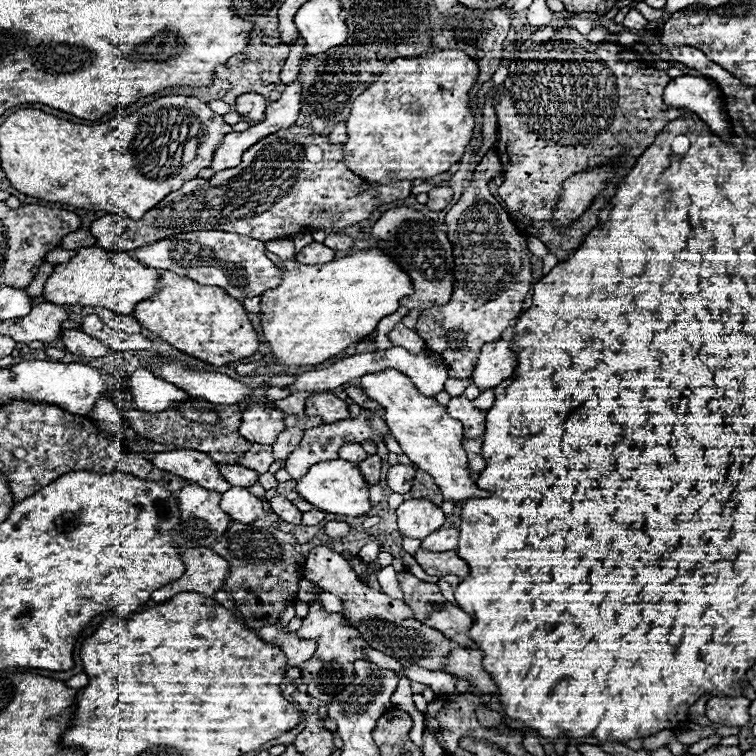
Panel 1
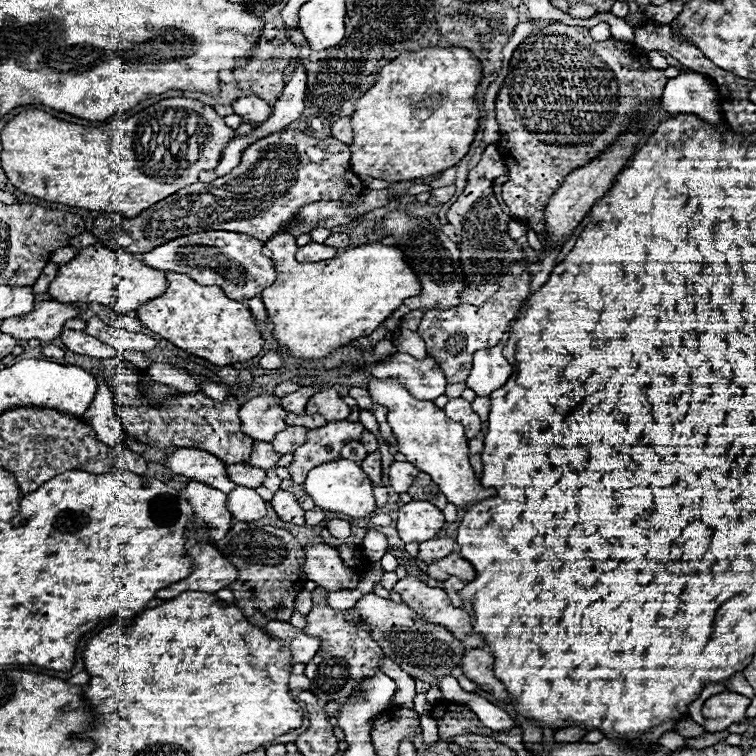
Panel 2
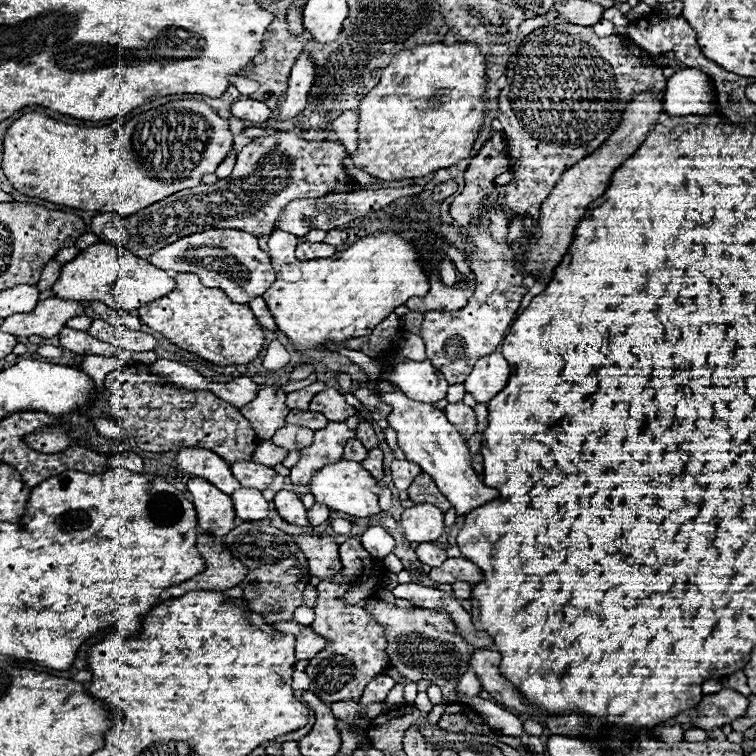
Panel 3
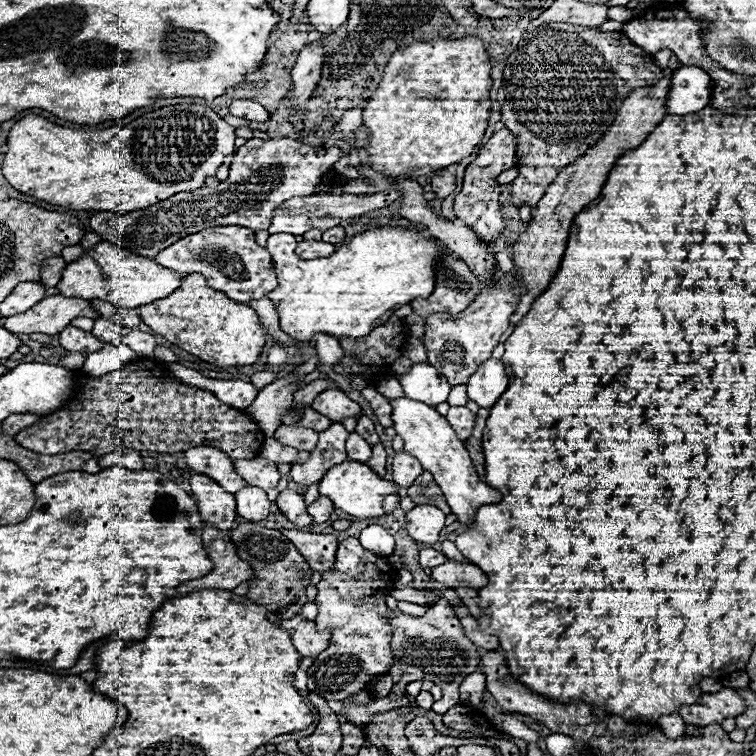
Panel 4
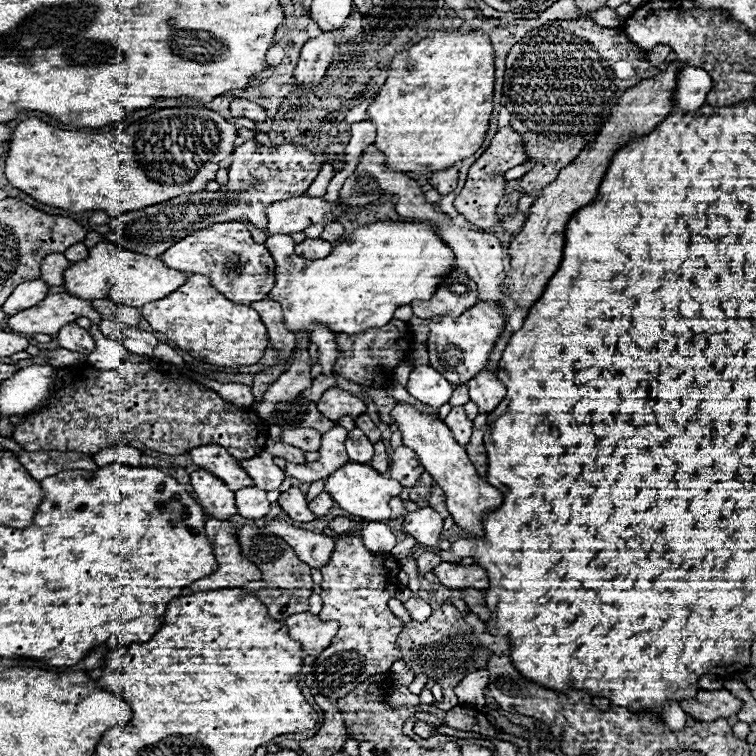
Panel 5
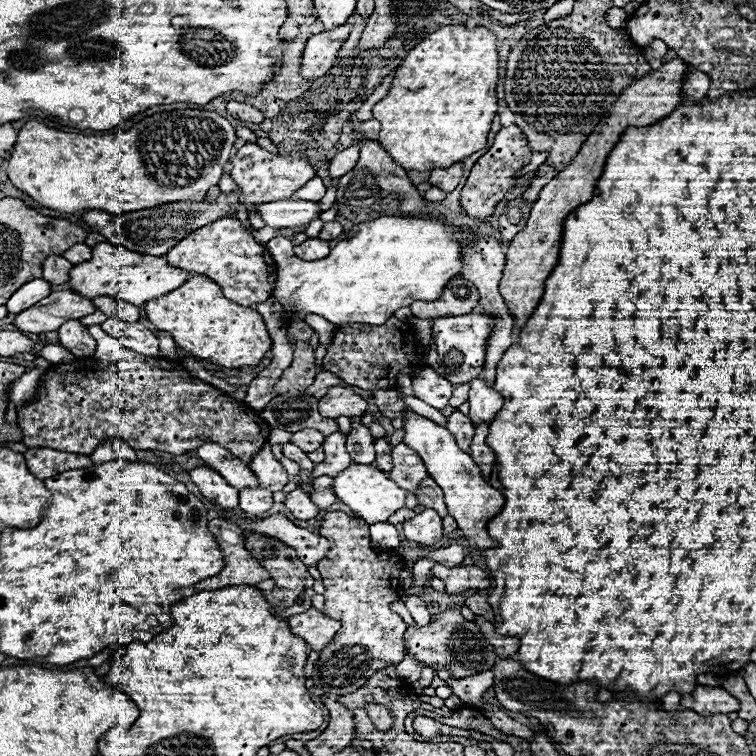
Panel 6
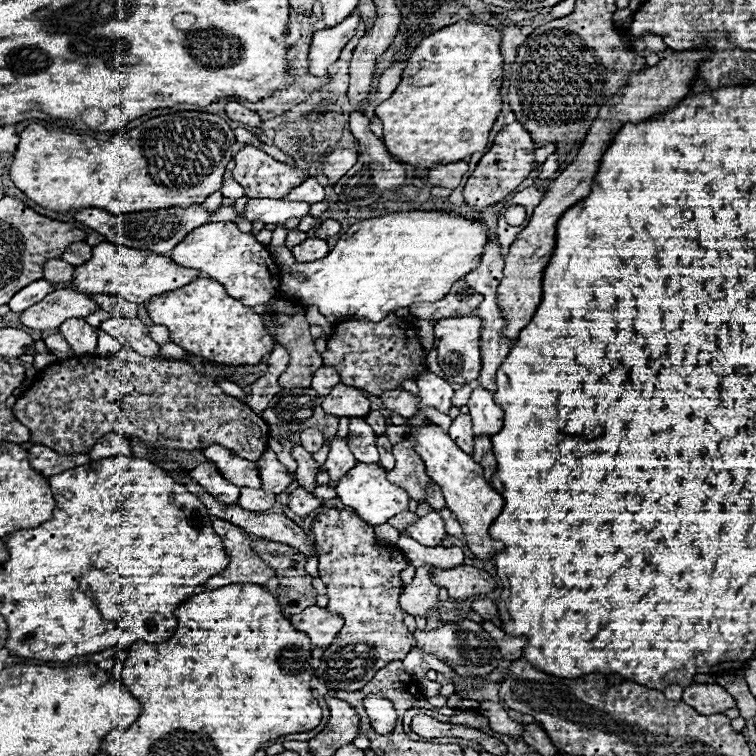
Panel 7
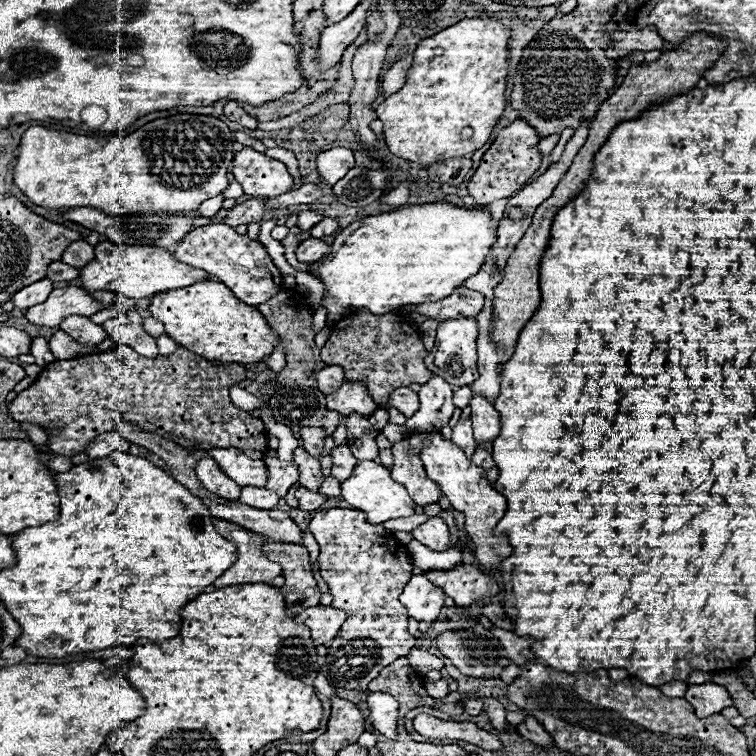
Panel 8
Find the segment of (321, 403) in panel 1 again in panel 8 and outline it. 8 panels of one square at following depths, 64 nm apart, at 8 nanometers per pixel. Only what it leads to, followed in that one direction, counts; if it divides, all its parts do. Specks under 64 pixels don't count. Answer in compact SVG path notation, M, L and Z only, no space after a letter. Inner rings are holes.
M344 382L336 392L326 396L326 408L342 416L350 416L350 412L370 416L378 404L370 398L364 382Z

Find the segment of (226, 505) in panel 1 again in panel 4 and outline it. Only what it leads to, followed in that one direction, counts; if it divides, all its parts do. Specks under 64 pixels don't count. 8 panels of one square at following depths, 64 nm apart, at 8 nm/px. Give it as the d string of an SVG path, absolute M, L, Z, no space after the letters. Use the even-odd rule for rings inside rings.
M246 486L238 490L236 494L238 504L238 516L246 518L248 522L260 522L266 520L270 514L270 502L266 500L266 492L256 486Z

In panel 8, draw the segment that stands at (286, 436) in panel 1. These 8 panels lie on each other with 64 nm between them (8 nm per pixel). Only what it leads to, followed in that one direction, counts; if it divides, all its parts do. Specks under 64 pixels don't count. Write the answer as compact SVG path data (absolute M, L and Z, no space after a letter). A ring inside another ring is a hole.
M302 426L298 432L302 446L306 448L306 452L310 452L312 456L320 458L322 456L322 446L324 446L324 430L316 428L316 426Z

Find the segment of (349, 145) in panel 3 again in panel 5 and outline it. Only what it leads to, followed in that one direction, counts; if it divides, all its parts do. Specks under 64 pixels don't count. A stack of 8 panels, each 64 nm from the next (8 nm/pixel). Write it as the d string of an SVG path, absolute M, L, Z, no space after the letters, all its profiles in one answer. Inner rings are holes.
M376 96L368 98L368 100L364 100L360 106L352 108L352 110L346 114L346 120L344 120L344 122L350 126L350 124L354 124L354 122L362 122L362 120L368 120L368 114L366 114L366 110L368 110L368 106L370 106L374 100L376 100Z

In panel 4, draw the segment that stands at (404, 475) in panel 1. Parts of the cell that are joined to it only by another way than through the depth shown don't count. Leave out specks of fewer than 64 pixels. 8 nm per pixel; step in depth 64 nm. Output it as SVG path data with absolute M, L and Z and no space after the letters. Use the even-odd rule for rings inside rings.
M398 452L394 456L394 462L392 462L392 476L394 476L394 482L400 486L400 488L408 488L414 484L414 480L422 474L422 466L418 464L418 460L414 460L414 456L410 456L408 452Z

